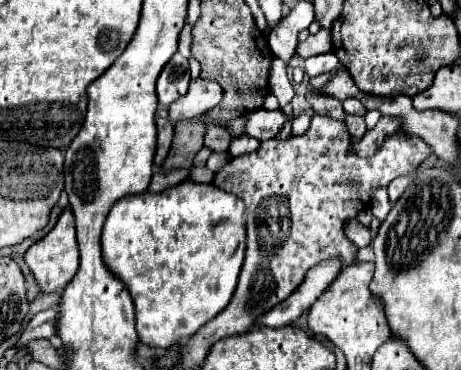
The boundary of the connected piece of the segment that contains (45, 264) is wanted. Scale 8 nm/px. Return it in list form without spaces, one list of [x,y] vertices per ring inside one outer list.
[[[63,208],[59,214],[57,224],[47,232],[39,242],[35,242],[27,252],[25,252],[25,262],[35,274],[35,280],[43,292],[63,292],[63,288],[69,284],[69,280],[75,276],[79,268],[79,248],[75,240],[75,220],[71,208]]]

